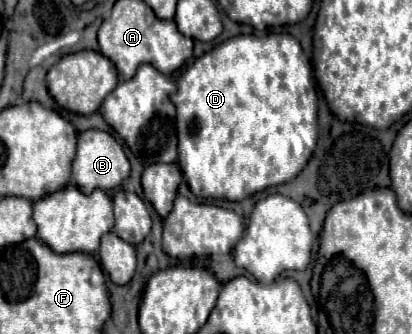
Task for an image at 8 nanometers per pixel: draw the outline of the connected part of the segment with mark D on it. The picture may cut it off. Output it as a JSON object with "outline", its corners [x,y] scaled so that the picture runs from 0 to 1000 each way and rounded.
{"outline":[[[653,99],[641,111],[621,105],[578,105],[563,111],[534,135],[524,135],[510,159],[495,159],[481,171],[461,201],[447,207],[447,219],[432,237],[427,278],[413,284],[413,302],[427,320],[427,404],[432,404],[432,494],[442,500],[442,518],[481,590],[519,590],[519,596],[553,596],[553,602],[583,602],[597,596],[646,560],[680,554],[694,542],[709,542],[748,488],[757,470],[757,452],[767,440],[772,416],[772,290],[767,251],[760,231],[760,204],[752,177],[738,165],[733,141],[709,105],[694,99]]]}

